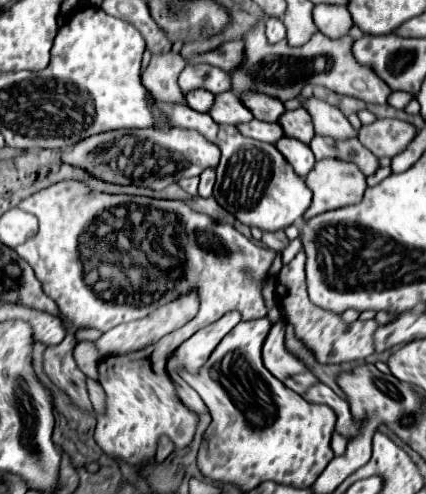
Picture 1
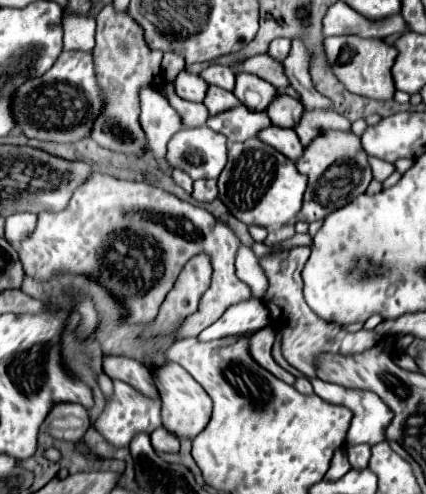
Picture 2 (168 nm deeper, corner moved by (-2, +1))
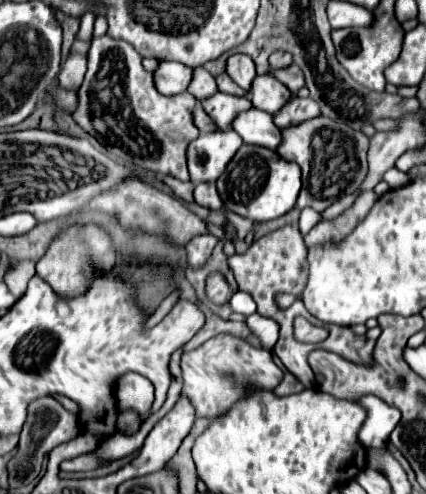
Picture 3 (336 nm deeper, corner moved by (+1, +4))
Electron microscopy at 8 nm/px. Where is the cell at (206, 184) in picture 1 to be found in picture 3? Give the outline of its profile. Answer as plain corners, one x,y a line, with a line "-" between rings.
202,182
202,184
196,184
196,190
194,190
194,198
200,206
204,208
210,208
210,210
220,210
224,204
216,192
216,184
214,182

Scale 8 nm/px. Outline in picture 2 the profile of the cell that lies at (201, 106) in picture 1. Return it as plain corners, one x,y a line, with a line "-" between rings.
181,71
177,77
175,77
175,89
177,89
177,95
181,99
187,99
187,101
195,101
195,103
201,103
205,99
205,93
209,89
209,85
197,77
197,75
191,75
187,71

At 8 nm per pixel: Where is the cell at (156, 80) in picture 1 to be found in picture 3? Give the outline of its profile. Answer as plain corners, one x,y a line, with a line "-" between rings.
196,104
196,108
194,108
194,124
196,124
196,128
198,128
200,132
214,132
214,130
218,130
218,128
212,124
212,118
202,110
200,104

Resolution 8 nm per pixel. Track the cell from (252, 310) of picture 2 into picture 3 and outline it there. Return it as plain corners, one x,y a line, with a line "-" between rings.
238,290
238,292
230,298
230,304
232,304
232,310
234,310
234,312
242,312
242,314
246,314
246,316
250,316
250,314
256,312
256,302
252,300
250,294
246,294
246,292
242,292
242,290

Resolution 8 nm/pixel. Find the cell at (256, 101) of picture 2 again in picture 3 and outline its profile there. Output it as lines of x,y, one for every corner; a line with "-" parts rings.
232,54
228,60
226,60
226,74
240,86
244,88
246,92
250,92
250,84
256,76
256,68
254,68
254,62
250,56
246,54

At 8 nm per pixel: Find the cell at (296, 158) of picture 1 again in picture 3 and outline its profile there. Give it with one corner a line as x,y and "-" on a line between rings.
250,108
238,114
238,118
234,118
232,130
242,136
244,144
258,144
270,150
276,150
282,140
278,126
272,122
272,116
258,108

